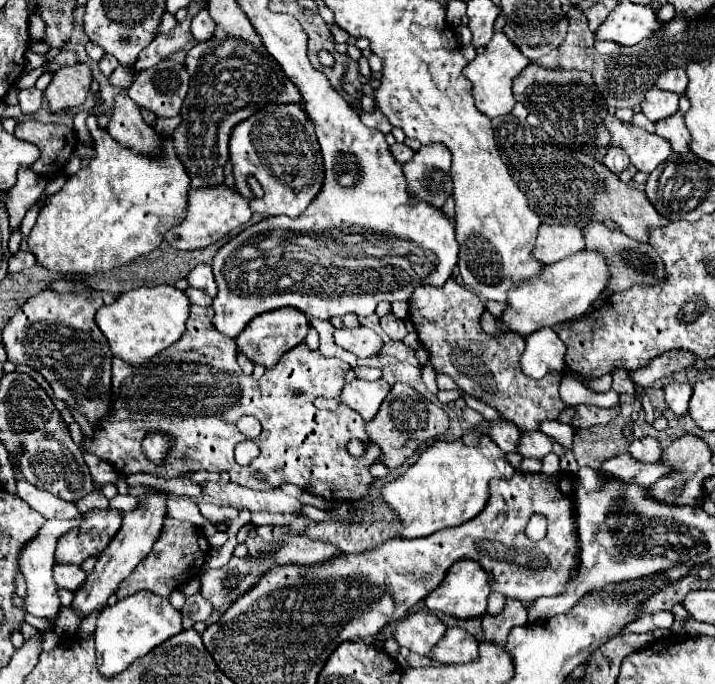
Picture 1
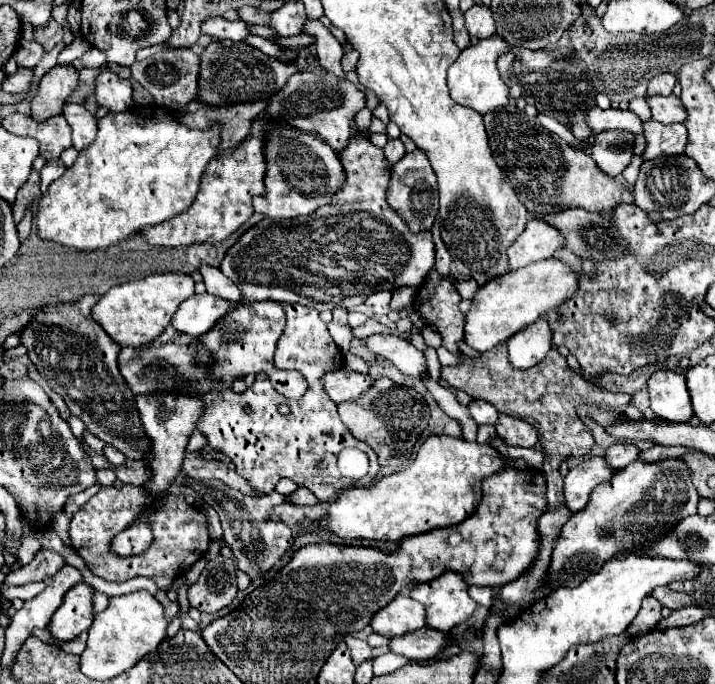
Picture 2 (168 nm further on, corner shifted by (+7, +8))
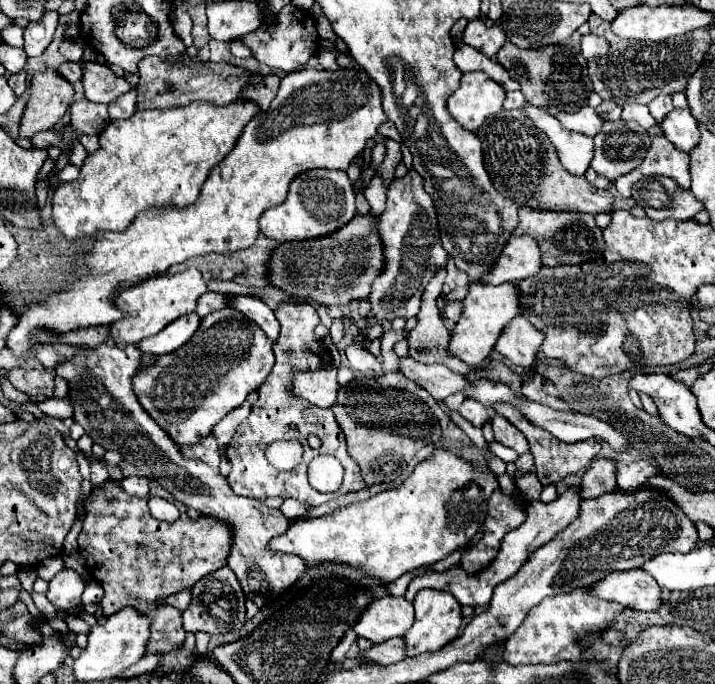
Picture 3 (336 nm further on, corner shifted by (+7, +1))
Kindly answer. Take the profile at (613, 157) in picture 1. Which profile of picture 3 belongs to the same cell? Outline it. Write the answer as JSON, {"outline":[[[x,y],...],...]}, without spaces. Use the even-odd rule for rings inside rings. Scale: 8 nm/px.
{"outline":[[[605,122],[595,136],[595,158],[591,168],[615,182],[619,176],[637,168],[651,146],[651,136],[637,122]]]}

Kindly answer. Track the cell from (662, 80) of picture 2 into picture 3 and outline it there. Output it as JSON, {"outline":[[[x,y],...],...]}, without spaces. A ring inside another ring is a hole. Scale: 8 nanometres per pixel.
{"outline":[[[667,94],[657,96],[655,100],[649,102],[651,116],[657,120],[657,124],[661,124],[667,118],[667,114],[671,112],[671,108],[673,108],[673,102],[671,102],[671,96],[667,96]]]}

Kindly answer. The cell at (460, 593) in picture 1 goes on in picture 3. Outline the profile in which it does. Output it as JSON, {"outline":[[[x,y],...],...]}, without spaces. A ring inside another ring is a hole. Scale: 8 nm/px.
{"outline":[[[423,590],[419,592],[419,596],[415,596],[413,606],[415,606],[415,622],[403,636],[407,656],[419,656],[423,652],[437,652],[445,644],[457,638],[463,616],[461,616],[459,602],[451,594],[439,592],[439,590]]]}

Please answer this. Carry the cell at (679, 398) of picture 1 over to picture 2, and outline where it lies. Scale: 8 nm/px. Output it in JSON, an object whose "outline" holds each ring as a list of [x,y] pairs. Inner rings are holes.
{"outline":[[[657,371],[651,375],[647,385],[651,395],[651,409],[657,417],[675,423],[687,423],[693,417],[685,377],[681,373]]]}

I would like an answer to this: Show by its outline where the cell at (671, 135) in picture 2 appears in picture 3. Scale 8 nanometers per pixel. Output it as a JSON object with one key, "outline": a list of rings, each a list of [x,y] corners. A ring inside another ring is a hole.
{"outline":[[[665,136],[653,138],[653,144],[639,168],[621,176],[615,182],[617,192],[623,198],[631,196],[631,186],[641,180],[643,176],[669,176],[673,178],[683,190],[689,190],[689,154],[679,152]]]}

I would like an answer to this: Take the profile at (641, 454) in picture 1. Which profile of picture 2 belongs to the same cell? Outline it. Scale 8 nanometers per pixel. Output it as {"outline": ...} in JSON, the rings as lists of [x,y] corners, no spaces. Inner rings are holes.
{"outline":[[[617,441],[615,445],[611,445],[605,453],[605,459],[607,463],[613,467],[613,469],[625,469],[631,461],[635,461],[639,457],[641,449],[633,443],[633,441]]]}

